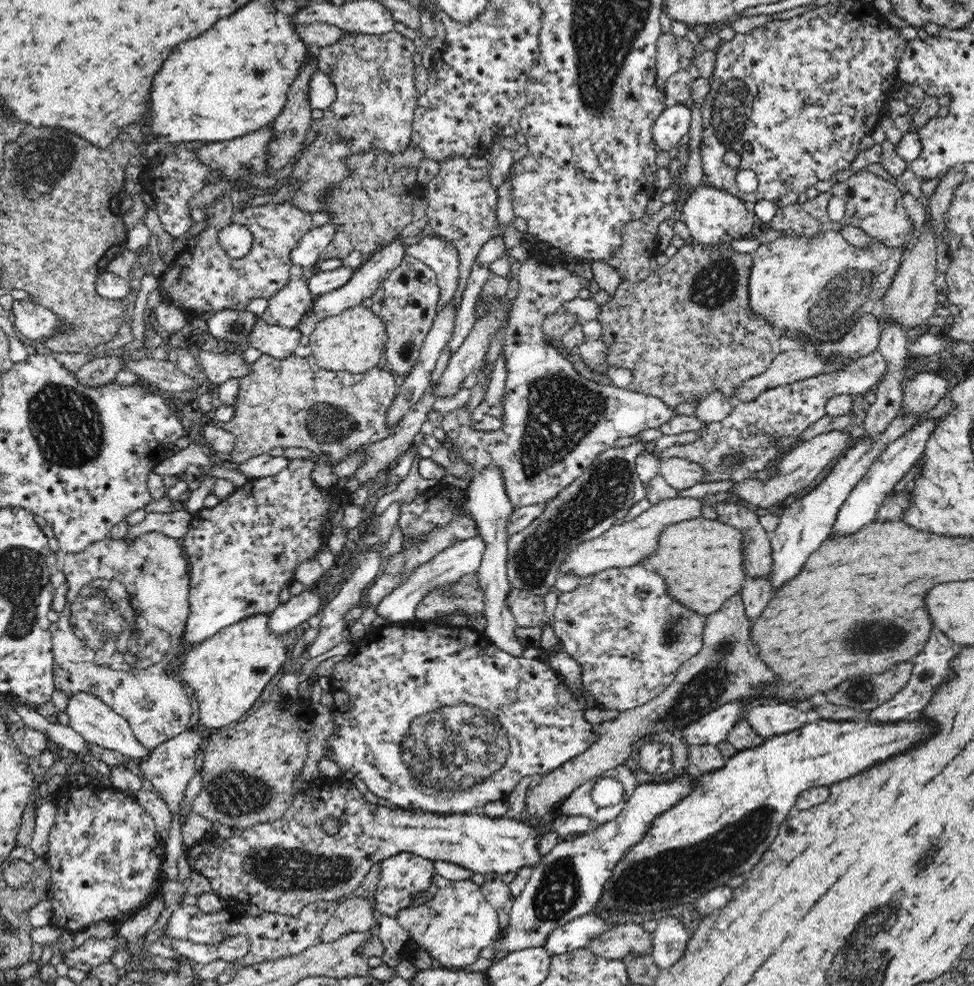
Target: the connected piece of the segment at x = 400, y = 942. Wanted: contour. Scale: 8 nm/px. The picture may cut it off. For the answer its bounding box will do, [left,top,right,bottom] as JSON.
[377,916,409,968]

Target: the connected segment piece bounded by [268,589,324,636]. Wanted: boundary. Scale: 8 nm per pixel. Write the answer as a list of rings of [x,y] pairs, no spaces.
[[[301,592],[298,596],[291,595],[286,603],[280,603],[268,615],[268,631],[274,635],[284,634],[296,626],[307,624],[324,605],[320,603],[320,596],[309,592]]]

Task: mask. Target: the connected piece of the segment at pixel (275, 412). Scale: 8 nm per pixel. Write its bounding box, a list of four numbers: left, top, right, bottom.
[213,354,402,466]

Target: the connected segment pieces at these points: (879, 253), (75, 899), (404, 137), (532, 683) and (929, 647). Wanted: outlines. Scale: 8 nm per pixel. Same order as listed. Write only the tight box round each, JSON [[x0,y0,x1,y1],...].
[[748,231,912,346],[43,785,165,931],[285,31,421,215],[325,620,598,815],[867,628,958,724]]

